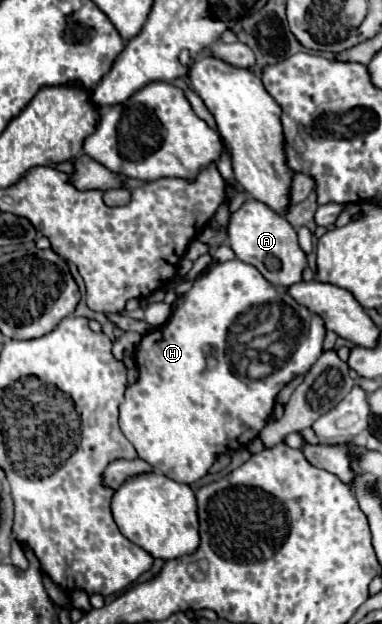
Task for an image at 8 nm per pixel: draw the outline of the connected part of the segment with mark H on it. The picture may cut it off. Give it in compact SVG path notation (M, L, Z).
M237 258L229 260L229 262L215 262L215 264L211 264L211 268L203 276L199 276L193 282L191 290L183 296L183 300L179 302L177 310L171 314L169 322L161 330L149 332L149 334L145 334L141 338L141 342L137 346L139 378L137 378L137 382L133 386L127 388L125 400L119 406L119 426L121 426L121 432L135 446L139 458L145 460L153 470L163 472L167 478L171 478L175 482L193 484L193 482L197 482L199 478L203 478L207 474L207 470L211 468L211 464L215 462L215 458L219 454L227 452L231 446L245 446L253 438L259 436L259 432L269 422L269 414L273 412L273 404L275 404L277 392L291 378L295 378L299 374L305 374L315 364L317 356L321 356L321 352L323 352L323 338L325 338L323 320L317 314L311 314L305 306L297 304L289 294L285 294L283 290L279 290L273 284L269 284L255 266L245 264L245 262L241 262Z

